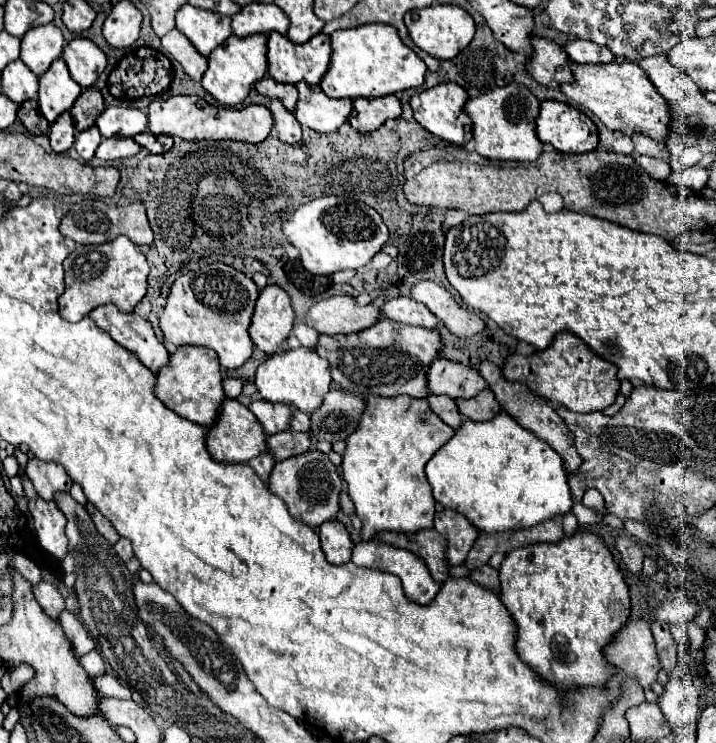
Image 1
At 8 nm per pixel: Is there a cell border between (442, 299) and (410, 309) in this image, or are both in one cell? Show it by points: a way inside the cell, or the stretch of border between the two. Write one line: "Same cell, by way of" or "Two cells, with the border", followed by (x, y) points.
Two cells, with the border (408, 294), (416, 302), (425, 304), (430, 309), (430, 312), (439, 318), (439, 321)

